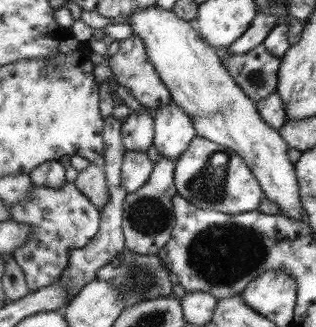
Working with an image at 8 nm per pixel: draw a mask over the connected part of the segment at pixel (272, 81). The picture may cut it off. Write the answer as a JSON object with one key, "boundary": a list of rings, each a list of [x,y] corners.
{"boundary":[[[262,44],[252,49],[248,54],[242,55],[232,55],[228,52],[228,48],[214,49],[217,51],[217,54],[221,56],[225,67],[229,70],[229,74],[233,76],[237,84],[242,88],[242,91],[245,91],[245,94],[254,100],[255,103],[277,91],[281,58],[268,53]]]}

